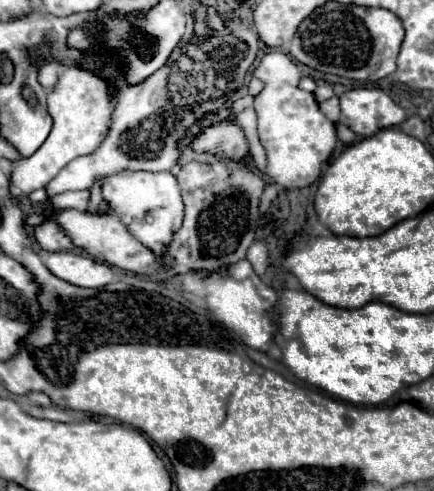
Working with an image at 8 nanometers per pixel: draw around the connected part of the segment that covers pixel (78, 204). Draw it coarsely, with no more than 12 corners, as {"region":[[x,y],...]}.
{"region":[[89,190],[53,196],[55,210],[87,210]]}

